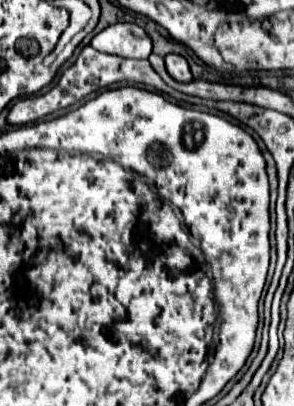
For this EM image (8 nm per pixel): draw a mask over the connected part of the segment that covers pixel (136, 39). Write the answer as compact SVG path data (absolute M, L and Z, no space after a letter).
M114 23L94 35L90 45L100 53L128 59L148 59L152 53L152 39L136 23Z

